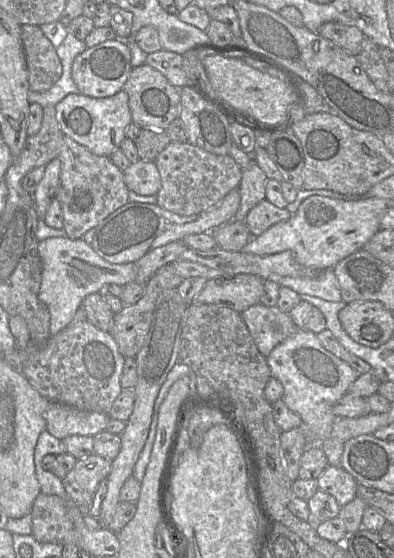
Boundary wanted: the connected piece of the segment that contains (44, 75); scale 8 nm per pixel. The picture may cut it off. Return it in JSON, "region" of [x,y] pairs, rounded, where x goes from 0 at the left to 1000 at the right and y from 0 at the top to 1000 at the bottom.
{"region":[[[53,45],[53,73],[76,161],[124,161],[157,133],[157,116],[142,88],[91,45]]]}

